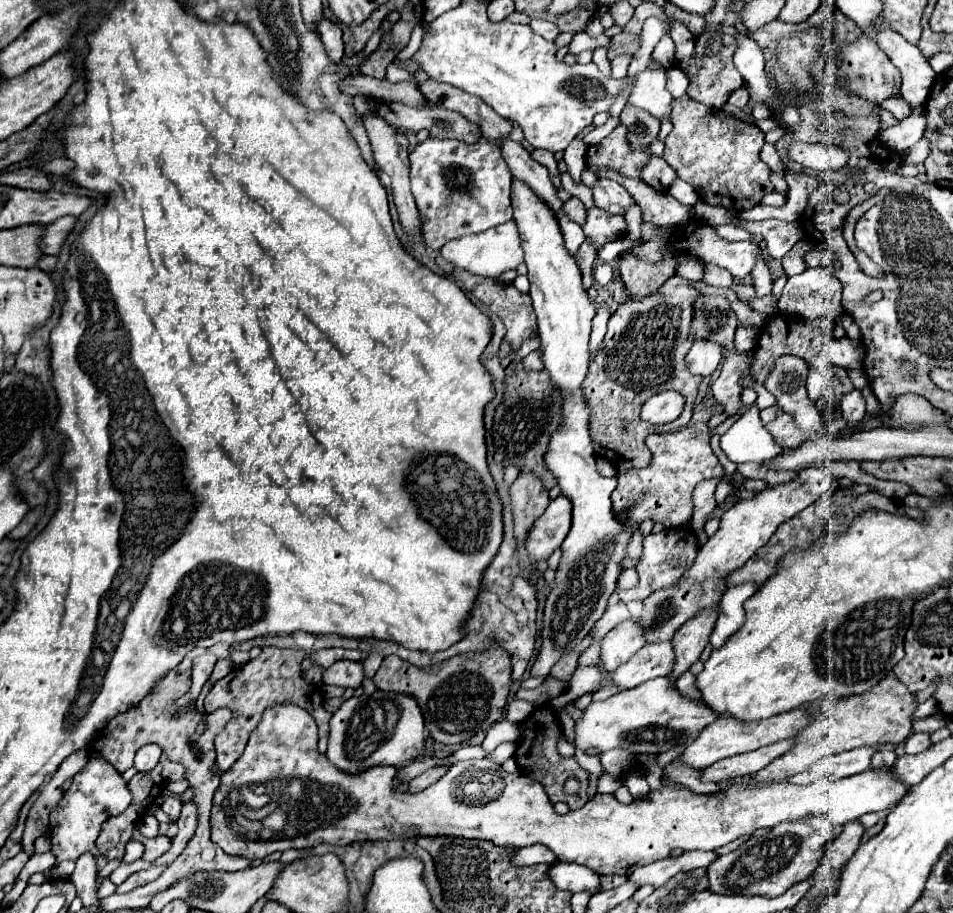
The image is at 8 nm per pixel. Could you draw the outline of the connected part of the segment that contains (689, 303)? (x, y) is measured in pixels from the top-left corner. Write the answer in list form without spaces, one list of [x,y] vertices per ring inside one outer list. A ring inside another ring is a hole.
[[[672,276],[658,294],[652,294],[652,298],[648,296],[640,302],[626,300],[608,320],[608,332],[604,336],[602,350],[590,364],[590,372],[584,380],[584,392],[594,410],[592,440],[600,442],[608,450],[616,448],[616,454],[622,456],[616,464],[618,470],[648,466],[652,454],[644,444],[646,436],[654,432],[672,432],[690,422],[690,410],[702,378],[690,374],[684,356],[692,346],[688,336],[698,296],[700,292],[690,280]],[[662,390],[680,392],[686,398],[686,406],[678,420],[654,426],[640,418],[640,410],[650,396]]]

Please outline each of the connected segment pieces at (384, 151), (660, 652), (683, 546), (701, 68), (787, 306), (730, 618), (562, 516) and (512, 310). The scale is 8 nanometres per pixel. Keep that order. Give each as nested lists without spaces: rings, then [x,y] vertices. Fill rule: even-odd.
[[[368,114],[364,118],[364,126],[366,126],[366,132],[368,132],[368,138],[370,138],[370,144],[372,144],[372,152],[374,152],[374,160],[376,164],[380,166],[382,172],[386,172],[390,176],[390,186],[392,186],[392,196],[394,196],[394,204],[398,208],[398,214],[400,214],[400,224],[404,228],[404,232],[408,236],[414,236],[422,222],[420,222],[420,212],[416,208],[416,202],[414,202],[414,196],[410,192],[410,160],[408,160],[408,140],[402,132],[394,130],[392,126],[388,126],[380,116],[376,114]]]
[[[670,640],[646,644],[626,664],[622,664],[614,672],[612,680],[620,690],[632,688],[632,686],[648,682],[652,678],[658,678],[658,676],[670,676],[672,662],[676,662],[676,654],[672,650]]]
[[[682,526],[682,528],[664,528],[658,534],[648,534],[644,538],[644,550],[640,556],[640,562],[636,564],[636,572],[640,576],[638,586],[632,590],[622,590],[620,598],[622,602],[632,602],[632,600],[644,600],[656,590],[664,590],[672,586],[686,570],[692,566],[696,554],[698,554],[698,538],[694,534],[692,526]]]
[[[726,34],[726,36],[722,36],[722,42],[724,42],[724,48],[720,50],[718,56],[706,56],[706,50],[704,50],[706,40],[704,40],[704,36],[700,36],[696,40],[694,56],[690,58],[690,74],[694,76],[694,82],[688,86],[688,96],[702,102],[702,104],[706,104],[706,106],[712,106],[712,108],[720,108],[722,104],[726,104],[728,96],[744,84],[742,76],[738,74],[738,70],[734,66],[734,60],[732,60],[732,56],[734,56],[734,52],[738,48],[736,38]]]
[[[806,268],[802,274],[788,278],[778,310],[804,318],[834,318],[844,312],[840,294],[842,286],[830,268]]]
[[[740,584],[740,586],[730,586],[722,598],[720,598],[720,616],[714,626],[714,632],[710,636],[712,648],[720,648],[726,638],[730,638],[744,622],[746,622],[746,612],[744,612],[744,602],[758,590],[756,584]]]
[[[558,496],[548,504],[544,514],[534,522],[526,540],[528,558],[532,562],[548,560],[548,556],[562,546],[570,530],[570,518],[572,518],[572,504],[568,498]]]
[[[478,278],[472,294],[504,322],[506,336],[502,342],[508,342],[514,350],[538,334],[531,298],[516,290],[514,284],[504,284],[498,278]]]

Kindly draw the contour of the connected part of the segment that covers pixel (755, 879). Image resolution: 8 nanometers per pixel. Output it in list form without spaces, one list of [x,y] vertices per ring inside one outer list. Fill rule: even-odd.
[[[808,818],[798,822],[782,822],[764,836],[754,836],[730,854],[718,856],[708,866],[708,890],[718,894],[762,894],[780,896],[792,884],[806,880],[824,856],[824,846],[842,832],[842,826],[832,826],[826,818]]]

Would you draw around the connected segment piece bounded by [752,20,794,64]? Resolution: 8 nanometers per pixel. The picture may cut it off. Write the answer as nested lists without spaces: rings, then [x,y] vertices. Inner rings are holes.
[[[772,20],[764,28],[760,28],[756,34],[752,34],[752,38],[762,46],[762,52],[764,52],[764,58],[766,58],[768,64],[776,58],[776,50],[778,50],[780,38],[788,36],[790,32],[794,32],[794,26],[784,24],[780,20]]]

